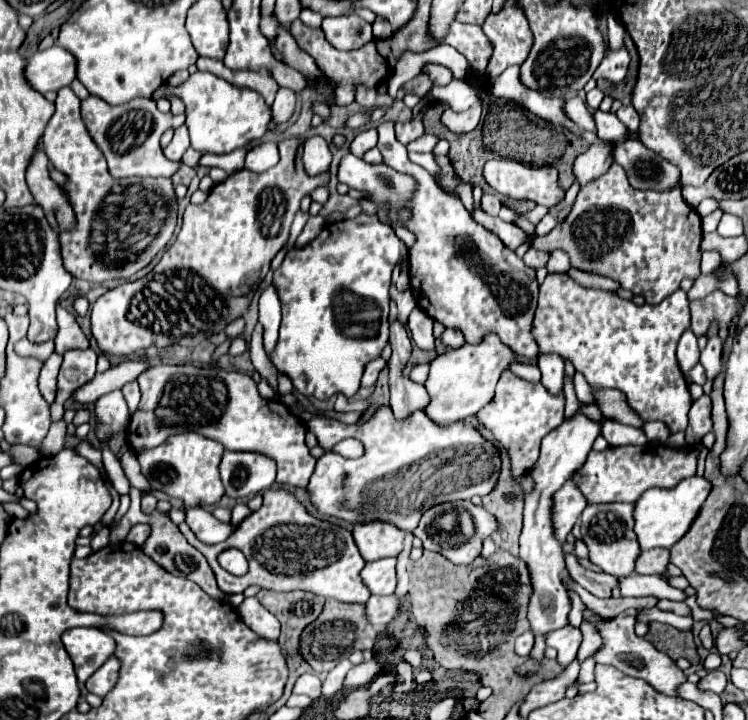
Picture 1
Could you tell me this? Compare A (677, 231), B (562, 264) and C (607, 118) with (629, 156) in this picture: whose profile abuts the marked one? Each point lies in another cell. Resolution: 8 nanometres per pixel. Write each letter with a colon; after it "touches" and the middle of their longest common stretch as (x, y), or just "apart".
A: touches (641, 188)
B: apart
C: touches (621, 138)

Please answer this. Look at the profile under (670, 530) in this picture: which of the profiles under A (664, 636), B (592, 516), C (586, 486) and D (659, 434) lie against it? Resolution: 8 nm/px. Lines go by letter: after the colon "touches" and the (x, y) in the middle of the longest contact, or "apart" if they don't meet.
A: apart
B: touches (633, 528)
C: touches (664, 487)
D: apart

